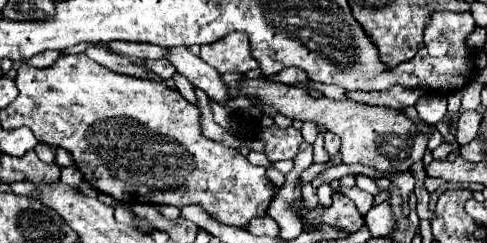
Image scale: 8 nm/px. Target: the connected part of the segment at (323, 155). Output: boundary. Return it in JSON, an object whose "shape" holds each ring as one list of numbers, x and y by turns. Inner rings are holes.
{"shape":[[321,134,319,138,316,138,315,144,313,144,313,162,325,163,327,160,329,160,329,154,323,148,323,134]]}

